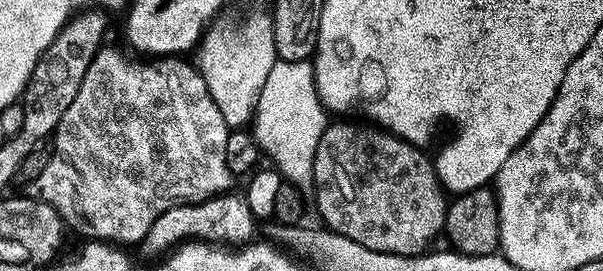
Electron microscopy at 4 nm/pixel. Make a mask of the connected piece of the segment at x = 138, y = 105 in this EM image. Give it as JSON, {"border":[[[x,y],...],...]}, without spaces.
{"border":[[[101,48],[98,56],[90,64],[90,72],[86,72],[86,80],[82,80],[82,88],[78,88],[78,96],[74,104],[62,116],[62,124],[56,129],[54,143],[51,147],[52,159],[46,164],[46,172],[38,176],[38,180],[27,183],[27,197],[50,204],[61,216],[65,223],[72,225],[82,234],[92,240],[99,240],[109,244],[119,244],[124,248],[133,248],[139,244],[147,243],[150,228],[166,212],[170,212],[179,206],[197,206],[199,202],[208,202],[212,198],[218,198],[221,194],[227,194],[233,189],[234,175],[230,172],[230,164],[226,164],[226,144],[228,143],[229,128],[226,120],[222,120],[222,112],[218,104],[214,104],[214,96],[206,88],[206,80],[200,75],[199,69],[192,66],[180,56],[170,58],[157,58],[155,60],[137,60],[135,57],[127,58],[120,50],[108,50]]]}

